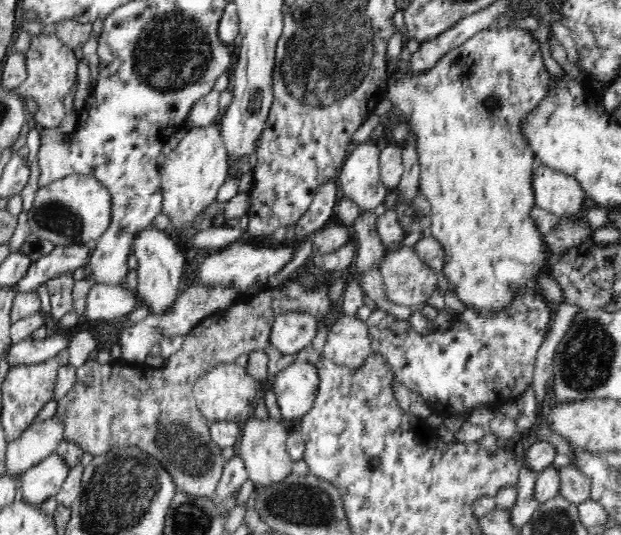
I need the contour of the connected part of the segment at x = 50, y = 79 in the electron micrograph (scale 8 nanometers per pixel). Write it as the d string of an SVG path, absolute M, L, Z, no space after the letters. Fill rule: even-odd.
M39 33L32 38L26 54L27 77L17 92L25 98L34 99L37 109L29 116L30 123L38 128L57 130L62 118L64 118L64 96L76 82L76 67L78 59L74 50L66 46L56 35Z

